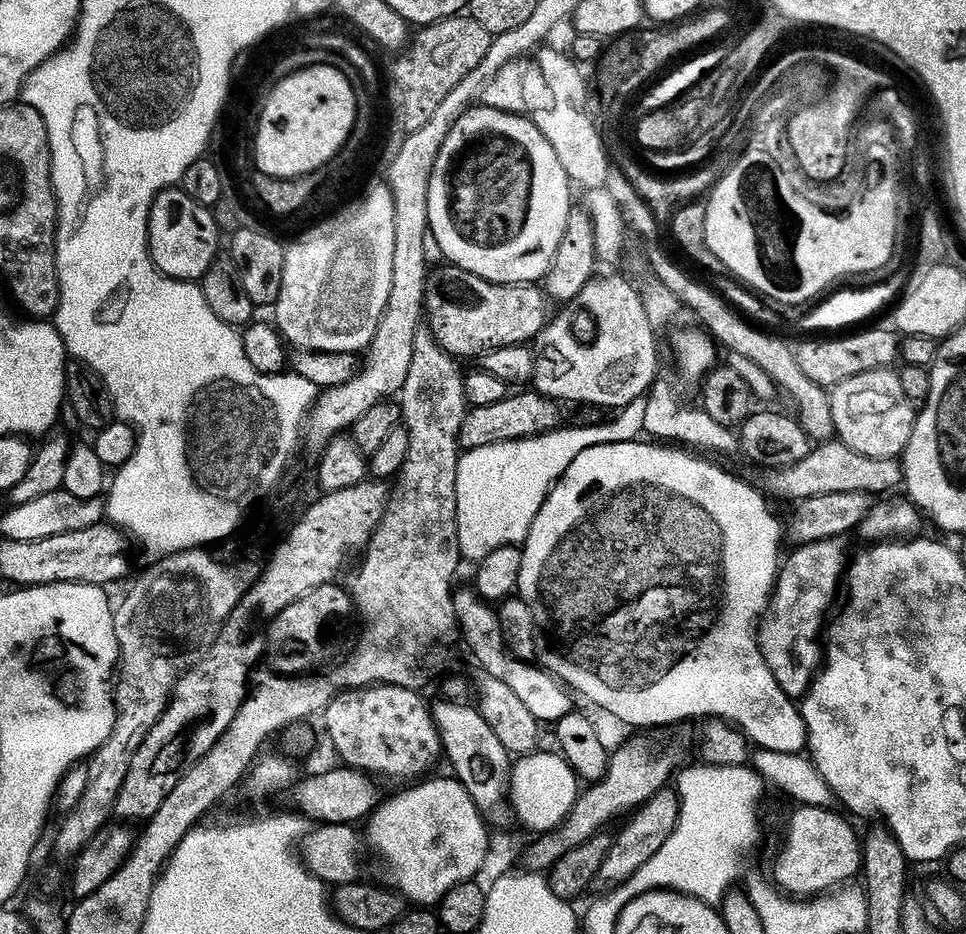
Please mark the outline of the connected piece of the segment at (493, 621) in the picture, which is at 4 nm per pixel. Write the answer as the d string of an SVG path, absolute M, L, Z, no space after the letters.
M457 587L452 593L452 601L460 623L463 641L472 644L477 660L484 666L483 671L494 678L502 678L502 682L506 682L506 686L510 686L510 690L514 690L515 696L522 701L522 706L526 706L526 710L534 714L537 722L545 722L544 720L555 722L567 712L573 711L574 704L571 698L560 689L561 681L559 679L556 681L546 669L523 660L520 657L523 655L514 651L493 605L485 602L475 587Z

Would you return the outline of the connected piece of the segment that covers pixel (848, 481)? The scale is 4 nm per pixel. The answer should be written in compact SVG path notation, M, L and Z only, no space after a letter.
M833 438L817 443L806 454L806 458L794 462L794 466L769 468L763 475L763 487L769 497L777 496L780 500L799 502L806 498L814 498L814 494L838 494L842 490L858 490L869 494L884 492L901 483L903 467L894 458L875 459L862 456L852 451L843 441Z

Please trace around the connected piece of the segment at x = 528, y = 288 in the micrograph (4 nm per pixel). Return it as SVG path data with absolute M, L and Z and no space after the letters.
M456 264L433 267L424 282L423 315L432 336L457 358L479 358L498 346L528 344L550 319L550 301L539 283L499 284L470 274Z

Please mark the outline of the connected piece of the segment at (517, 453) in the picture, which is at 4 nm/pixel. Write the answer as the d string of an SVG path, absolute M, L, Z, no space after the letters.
M647 395L626 402L606 424L588 424L585 428L561 426L542 436L461 451L456 467L456 521L461 557L479 562L490 550L498 550L498 546L523 545L542 502L566 466L590 446L637 439L644 432L646 402Z

